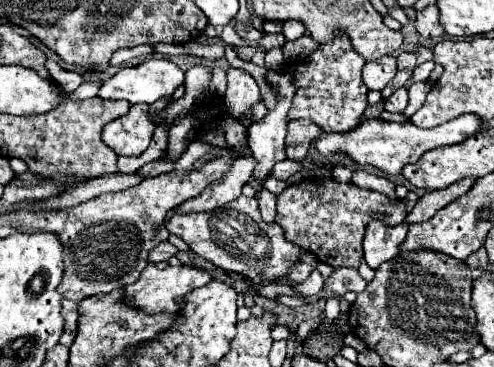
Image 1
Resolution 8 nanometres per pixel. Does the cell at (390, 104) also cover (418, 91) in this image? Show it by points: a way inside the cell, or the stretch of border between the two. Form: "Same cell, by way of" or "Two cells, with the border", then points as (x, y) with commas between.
Two cells, with the border (401, 113), (401, 111), (404, 111), (407, 108), (407, 89)

